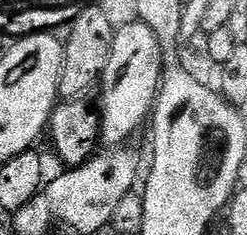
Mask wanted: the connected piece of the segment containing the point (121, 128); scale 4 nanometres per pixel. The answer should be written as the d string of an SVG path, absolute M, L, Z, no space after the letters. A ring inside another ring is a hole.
M141 22L126 24L117 29L112 42L112 54L108 54L108 66L104 70L100 81L102 88L102 108L100 107L100 136L107 145L122 146L126 140L142 123L151 119L154 110L154 101L158 98L158 89L162 82L164 57L162 47L156 38L154 29Z

